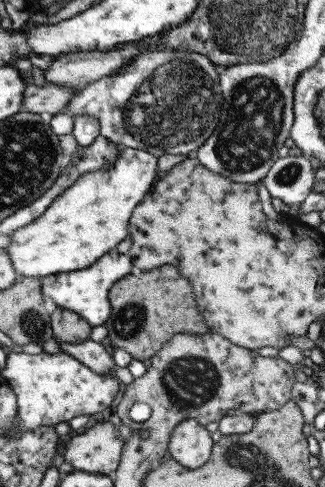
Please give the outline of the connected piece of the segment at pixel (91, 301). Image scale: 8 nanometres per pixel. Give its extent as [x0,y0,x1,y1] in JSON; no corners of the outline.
[41,248,132,327]

